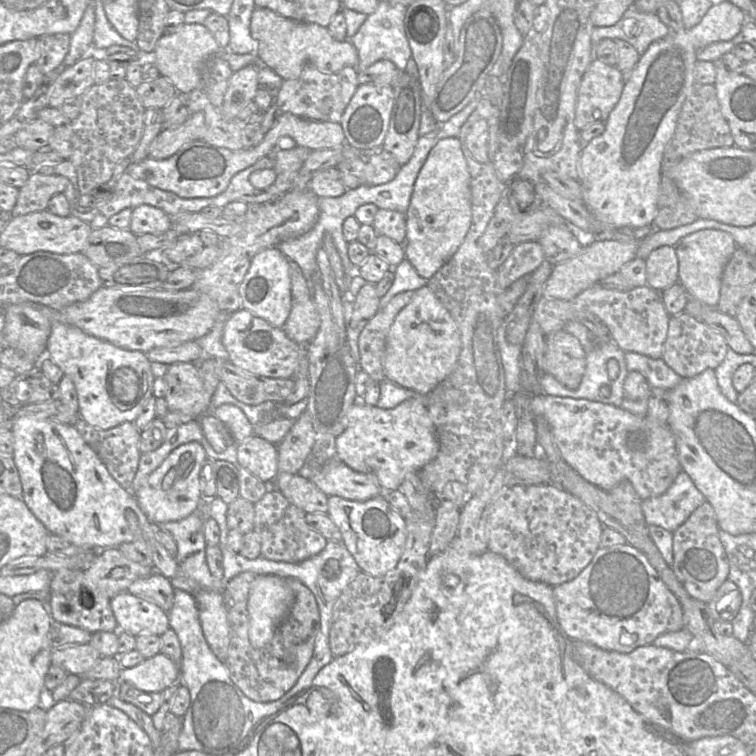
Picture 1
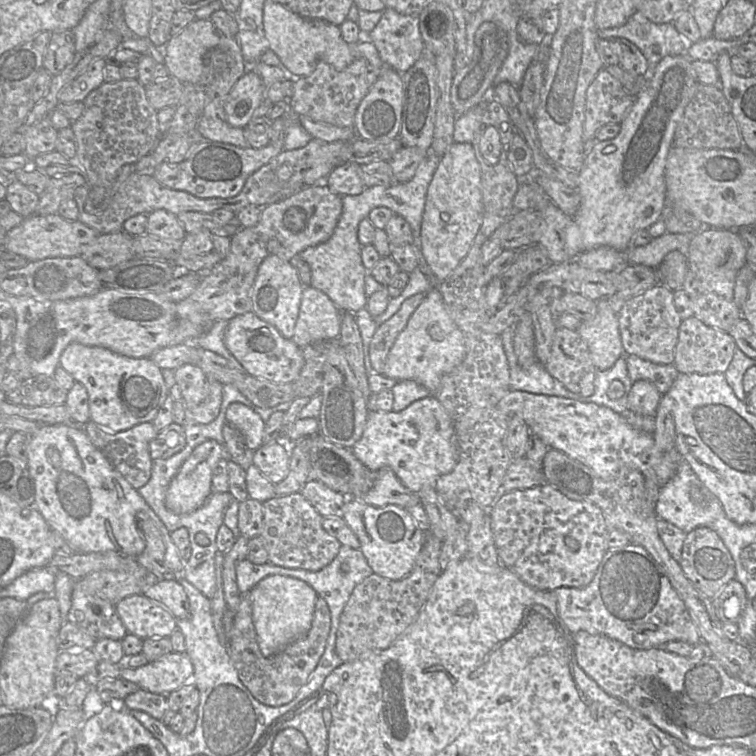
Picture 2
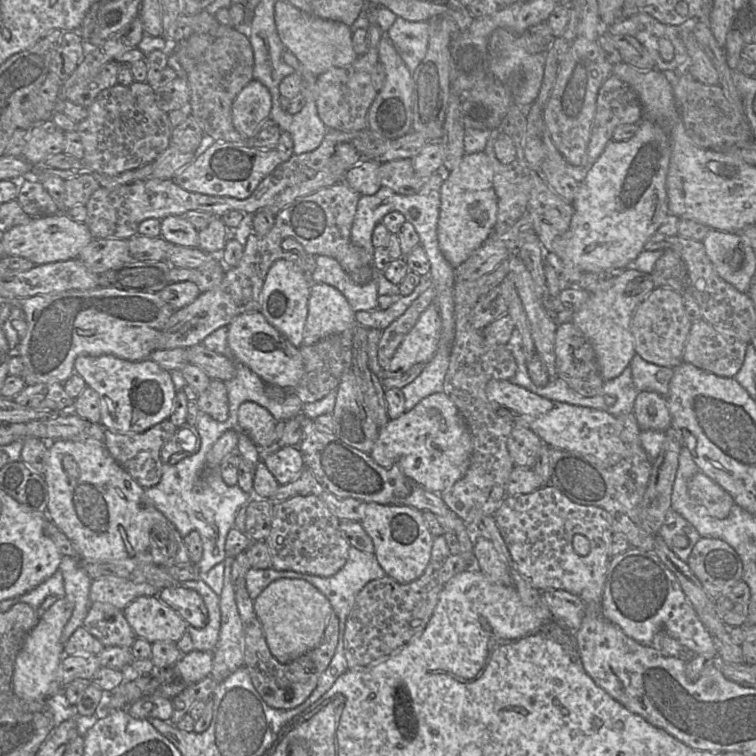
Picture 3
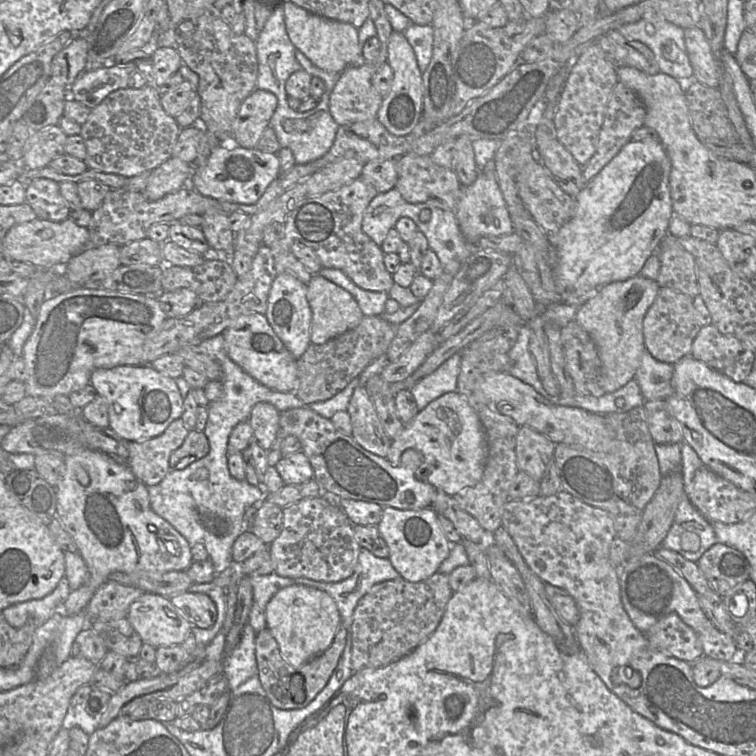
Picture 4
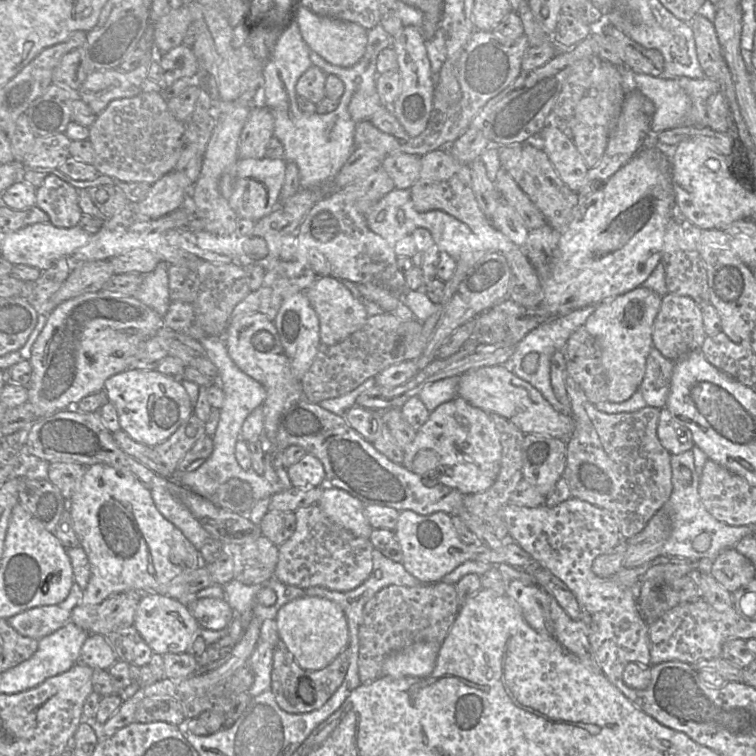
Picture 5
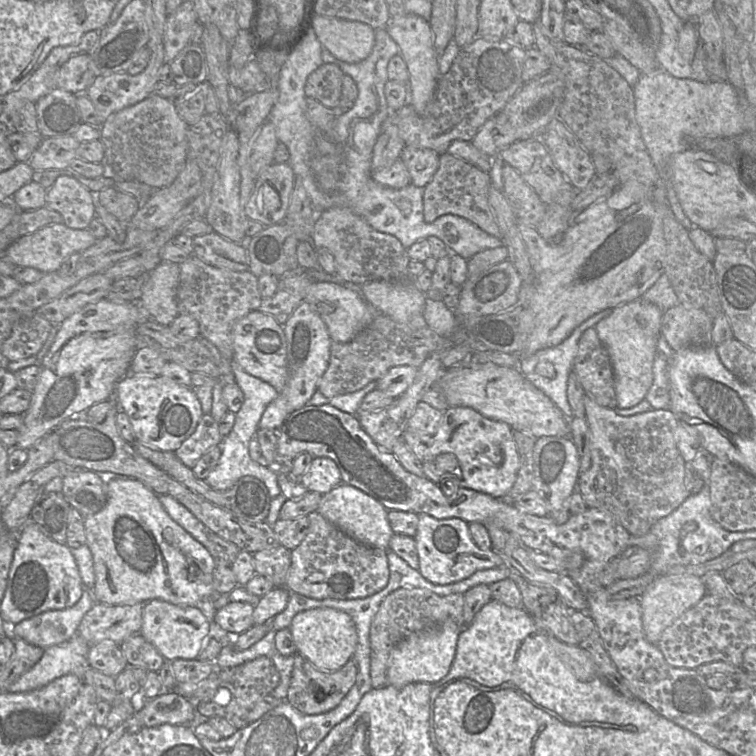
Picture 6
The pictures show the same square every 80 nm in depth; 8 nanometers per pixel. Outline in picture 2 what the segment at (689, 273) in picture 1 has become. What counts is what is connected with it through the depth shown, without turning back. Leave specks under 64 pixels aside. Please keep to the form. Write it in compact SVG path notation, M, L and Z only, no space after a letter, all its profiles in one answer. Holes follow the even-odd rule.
M726 229L697 232L691 239L685 255L689 270L695 273L708 290L727 300L733 299L736 276L747 265L746 246L739 232Z

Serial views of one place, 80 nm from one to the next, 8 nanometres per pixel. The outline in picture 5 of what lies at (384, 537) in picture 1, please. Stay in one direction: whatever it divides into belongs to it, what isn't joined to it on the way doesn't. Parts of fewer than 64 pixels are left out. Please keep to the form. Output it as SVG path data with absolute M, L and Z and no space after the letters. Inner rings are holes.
M410 510L400 511L393 532L401 547L401 564L420 582L431 584L442 581L446 575L470 560L493 565L508 564L527 574L543 568L538 561L513 541L507 541L499 547L464 543L453 525L452 517L444 512L422 515Z

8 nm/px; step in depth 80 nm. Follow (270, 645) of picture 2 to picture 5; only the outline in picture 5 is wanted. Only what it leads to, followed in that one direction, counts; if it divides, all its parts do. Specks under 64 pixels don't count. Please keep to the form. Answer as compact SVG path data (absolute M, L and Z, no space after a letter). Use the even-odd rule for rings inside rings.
M305 596L294 599L278 610L274 621L281 644L301 668L323 669L349 646L347 618L339 605L326 598Z

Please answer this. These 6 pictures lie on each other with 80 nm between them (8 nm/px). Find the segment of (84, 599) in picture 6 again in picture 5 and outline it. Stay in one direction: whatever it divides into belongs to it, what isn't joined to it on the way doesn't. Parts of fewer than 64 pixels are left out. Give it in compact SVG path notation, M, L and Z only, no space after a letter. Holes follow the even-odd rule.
M74 583L63 602L31 608L6 619L6 621L22 636L39 641L71 621L72 610L79 605L82 594L83 590Z

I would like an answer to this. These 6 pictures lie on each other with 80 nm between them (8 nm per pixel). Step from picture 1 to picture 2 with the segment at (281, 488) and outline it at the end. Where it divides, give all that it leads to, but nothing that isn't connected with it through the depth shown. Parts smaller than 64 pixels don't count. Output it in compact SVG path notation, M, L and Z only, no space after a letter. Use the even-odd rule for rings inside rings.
M317 480L308 481L299 492L323 517L342 517L348 497L336 493Z

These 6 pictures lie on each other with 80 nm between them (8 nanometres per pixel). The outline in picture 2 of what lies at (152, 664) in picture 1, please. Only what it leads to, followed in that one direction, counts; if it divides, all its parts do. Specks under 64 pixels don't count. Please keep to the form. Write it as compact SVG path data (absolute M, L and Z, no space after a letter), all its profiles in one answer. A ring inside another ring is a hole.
M171 652L137 667L119 666L120 678L155 694L168 695L186 683L192 683L193 664L186 652Z

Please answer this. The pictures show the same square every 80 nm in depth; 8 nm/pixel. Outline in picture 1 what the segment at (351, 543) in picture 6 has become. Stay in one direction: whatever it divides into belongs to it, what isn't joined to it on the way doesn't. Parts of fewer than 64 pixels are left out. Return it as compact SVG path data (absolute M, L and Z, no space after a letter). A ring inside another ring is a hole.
M270 488L262 499L254 503L254 510L253 531L260 537L261 556L266 559L299 563L318 555L327 545L328 540L306 522L306 512L289 502L275 488Z

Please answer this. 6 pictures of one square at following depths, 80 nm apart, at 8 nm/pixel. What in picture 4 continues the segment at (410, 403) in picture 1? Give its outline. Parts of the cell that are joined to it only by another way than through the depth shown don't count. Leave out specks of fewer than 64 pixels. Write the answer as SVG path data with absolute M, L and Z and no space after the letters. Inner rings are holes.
M457 392L446 393L430 402L410 423L404 425L401 432L391 441L386 459L394 466L398 466L402 454L408 449L419 452L424 458L423 464L415 472L416 479L432 485L439 493L449 496L473 487L481 480L489 453L486 432L477 413Z

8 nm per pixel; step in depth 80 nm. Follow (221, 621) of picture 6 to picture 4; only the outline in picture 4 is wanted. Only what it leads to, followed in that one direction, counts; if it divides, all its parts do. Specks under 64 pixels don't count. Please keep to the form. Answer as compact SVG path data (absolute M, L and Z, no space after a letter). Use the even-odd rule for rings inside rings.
M188 591L171 597L170 601L193 626L208 629L217 620L215 603L205 594Z

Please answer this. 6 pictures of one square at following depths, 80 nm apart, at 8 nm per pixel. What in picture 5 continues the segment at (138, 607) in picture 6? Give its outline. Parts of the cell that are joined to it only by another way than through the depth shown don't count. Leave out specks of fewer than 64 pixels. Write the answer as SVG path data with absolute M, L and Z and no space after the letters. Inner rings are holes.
M115 594L99 604L76 606L70 620L87 634L105 635L133 626L137 605L143 594Z

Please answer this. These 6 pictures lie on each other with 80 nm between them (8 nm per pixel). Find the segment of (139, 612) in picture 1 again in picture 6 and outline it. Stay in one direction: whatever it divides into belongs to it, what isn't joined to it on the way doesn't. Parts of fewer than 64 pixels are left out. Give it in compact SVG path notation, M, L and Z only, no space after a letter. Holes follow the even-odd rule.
M150 600L142 606L140 634L168 661L198 659L204 640L211 633L212 621L197 607L178 606L162 600Z

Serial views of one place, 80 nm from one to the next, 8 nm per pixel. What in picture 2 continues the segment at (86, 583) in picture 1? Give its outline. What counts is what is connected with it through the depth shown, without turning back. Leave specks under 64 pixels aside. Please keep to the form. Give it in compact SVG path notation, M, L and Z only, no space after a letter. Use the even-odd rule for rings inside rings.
M74 587L71 608L64 618L97 639L121 641L127 634L114 605L81 587Z

